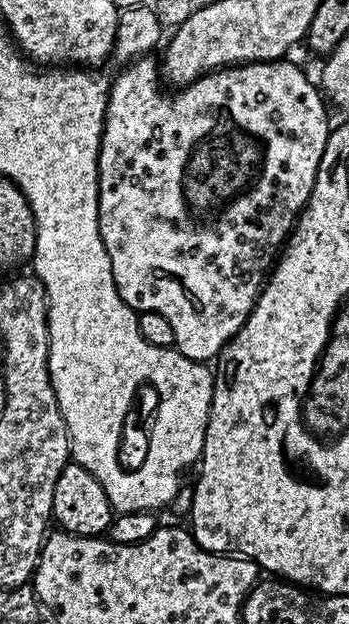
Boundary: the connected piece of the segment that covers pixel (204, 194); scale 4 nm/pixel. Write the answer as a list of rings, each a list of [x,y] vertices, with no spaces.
[[[139,56],[129,63],[127,70],[122,70],[118,74],[118,79],[111,81],[108,86],[108,97],[106,99],[106,123],[102,129],[102,143],[98,149],[98,227],[100,228],[100,236],[104,240],[104,248],[108,252],[108,260],[112,260],[112,276],[116,280],[116,288],[120,292],[123,300],[130,305],[135,312],[151,310],[152,312],[160,312],[160,316],[164,316],[164,320],[168,320],[168,324],[172,324],[172,332],[174,333],[174,346],[179,350],[185,358],[190,358],[193,362],[209,363],[211,360],[217,359],[218,355],[226,346],[227,342],[234,337],[234,334],[247,322],[250,314],[254,310],[255,304],[258,302],[258,296],[262,293],[263,286],[266,285],[266,279],[279,257],[280,251],[283,249],[284,243],[290,236],[290,231],[294,229],[298,215],[306,209],[306,203],[310,201],[310,193],[314,187],[316,180],[316,172],[320,160],[324,156],[324,148],[326,142],[330,138],[332,122],[326,119],[326,106],[323,95],[320,93],[319,87],[313,86],[305,79],[302,67],[294,66],[285,60],[275,60],[272,62],[247,62],[237,66],[227,66],[220,70],[211,70],[197,78],[196,81],[175,89],[174,95],[165,94],[158,87],[158,78],[160,82],[160,66],[153,62],[153,57]]]

